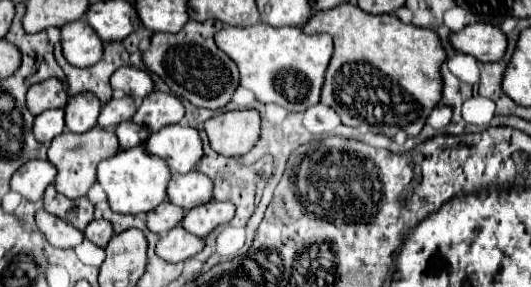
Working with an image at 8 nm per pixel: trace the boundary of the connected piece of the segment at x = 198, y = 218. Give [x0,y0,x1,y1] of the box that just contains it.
[181,199,235,237]

